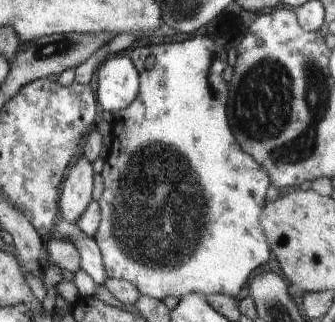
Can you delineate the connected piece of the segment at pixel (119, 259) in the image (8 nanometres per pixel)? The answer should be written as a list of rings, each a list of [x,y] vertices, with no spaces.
[[[197,36],[186,39],[182,43],[168,43],[152,46],[136,47],[130,53],[130,59],[139,76],[139,93],[136,100],[125,109],[114,113],[110,123],[110,147],[103,155],[104,166],[101,172],[104,178],[104,193],[100,201],[101,223],[92,237],[102,253],[103,265],[107,278],[120,278],[131,282],[141,295],[163,300],[168,296],[179,300],[185,296],[196,294],[225,294],[236,298],[246,285],[248,277],[262,265],[266,266],[270,259],[270,249],[260,226],[262,209],[266,205],[266,189],[271,185],[266,169],[258,165],[242,147],[238,147],[226,118],[224,103],[216,103],[218,97],[208,83],[208,69],[214,59],[214,43],[208,36]]]

